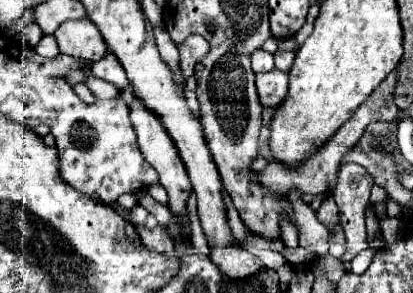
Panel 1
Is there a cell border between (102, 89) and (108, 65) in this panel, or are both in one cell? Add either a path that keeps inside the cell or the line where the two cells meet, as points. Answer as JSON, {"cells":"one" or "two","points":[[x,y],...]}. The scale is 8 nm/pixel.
{"cells":"two","points":[[90,71],[97,78],[104,79],[104,81],[109,81],[110,83],[116,84],[120,89],[123,90]]}

